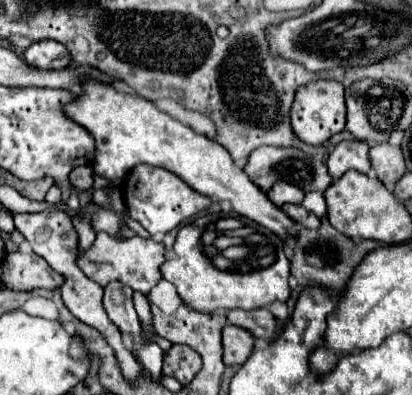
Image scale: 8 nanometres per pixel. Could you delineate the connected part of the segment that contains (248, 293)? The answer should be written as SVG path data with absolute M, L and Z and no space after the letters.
M187 224L179 230L177 240L173 244L171 256L163 262L161 274L167 282L171 282L177 288L177 294L181 300L195 308L197 312L215 312L217 308L241 308L241 310L255 310L263 308L271 302L285 302L289 298L289 260L285 256L282 241L270 234L267 235L275 249L275 262L269 268L259 268L253 272L231 272L219 270L213 266L213 262L203 254L199 240L201 240L201 228Z

